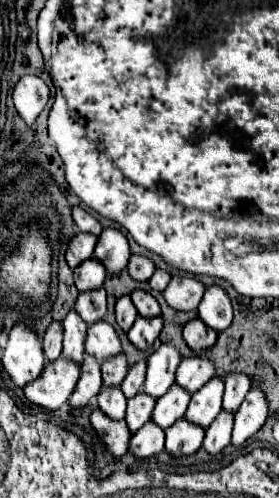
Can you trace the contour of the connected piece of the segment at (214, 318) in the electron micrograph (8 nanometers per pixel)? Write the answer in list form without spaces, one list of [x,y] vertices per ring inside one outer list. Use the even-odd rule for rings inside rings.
[[[209,286],[199,308],[197,308],[197,316],[211,328],[215,328],[217,332],[221,332],[223,328],[227,328],[233,320],[233,306],[231,306],[231,298],[225,292],[225,288],[221,286]]]

